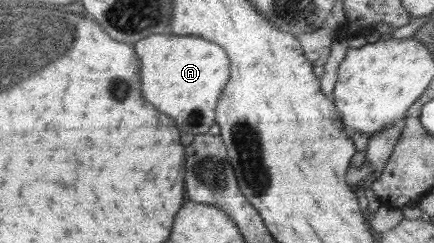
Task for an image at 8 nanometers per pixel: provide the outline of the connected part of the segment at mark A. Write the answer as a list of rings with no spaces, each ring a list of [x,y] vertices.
[[[150,35],[134,43],[142,63],[142,95],[158,111],[176,119],[180,131],[208,133],[214,109],[230,77],[229,60],[220,45],[184,35]]]

